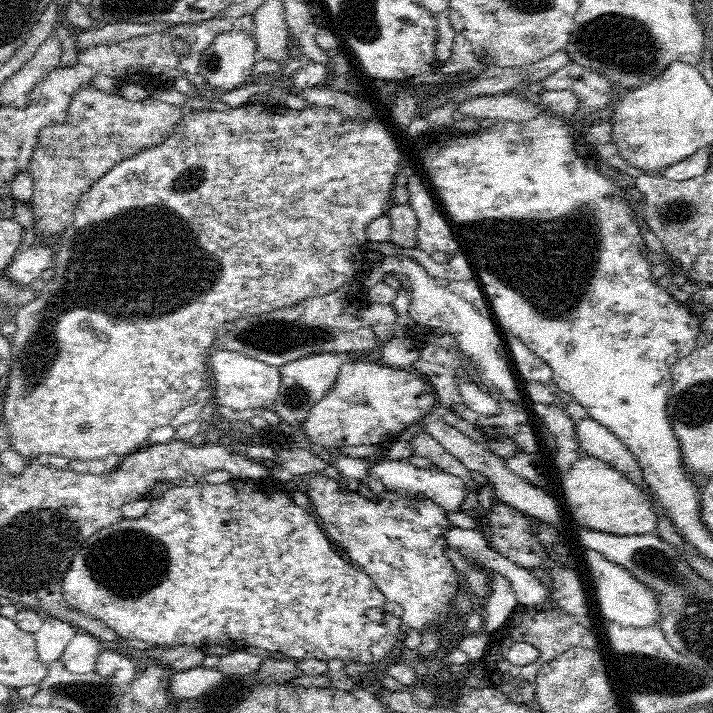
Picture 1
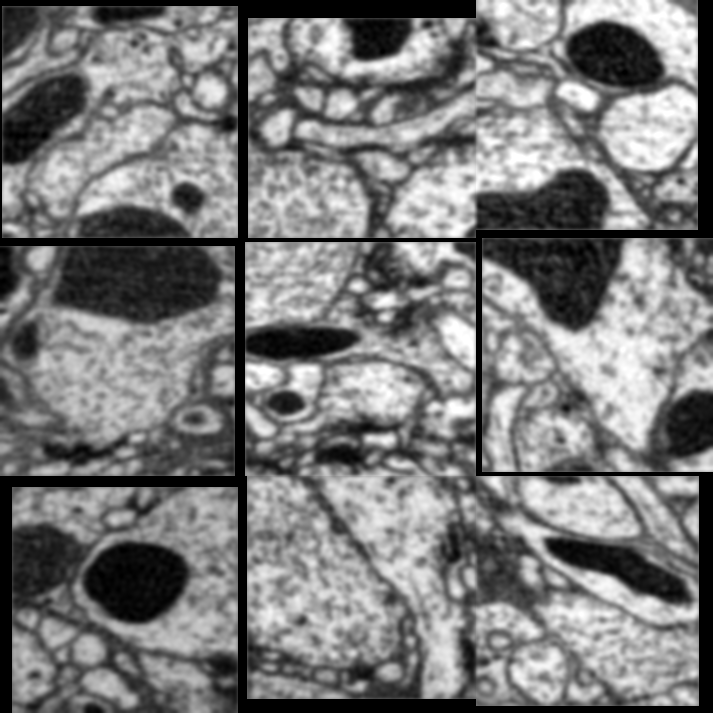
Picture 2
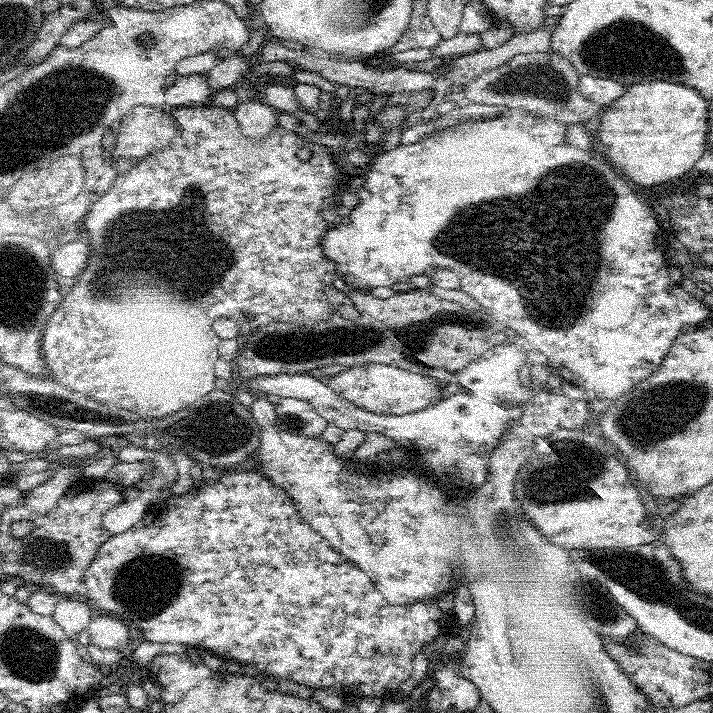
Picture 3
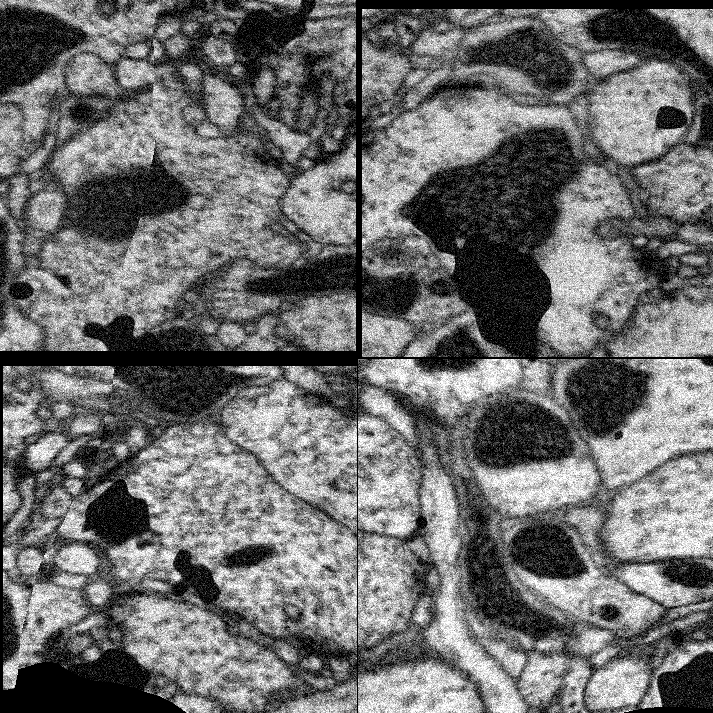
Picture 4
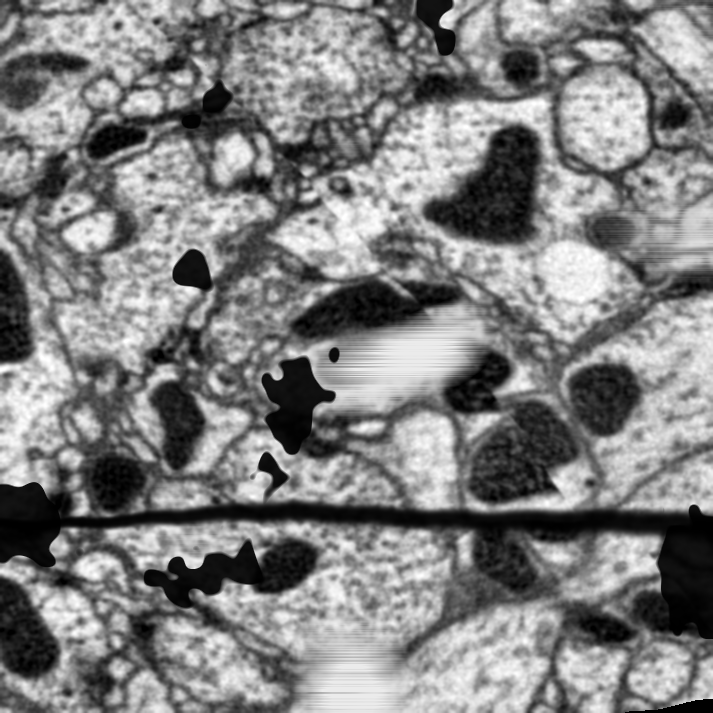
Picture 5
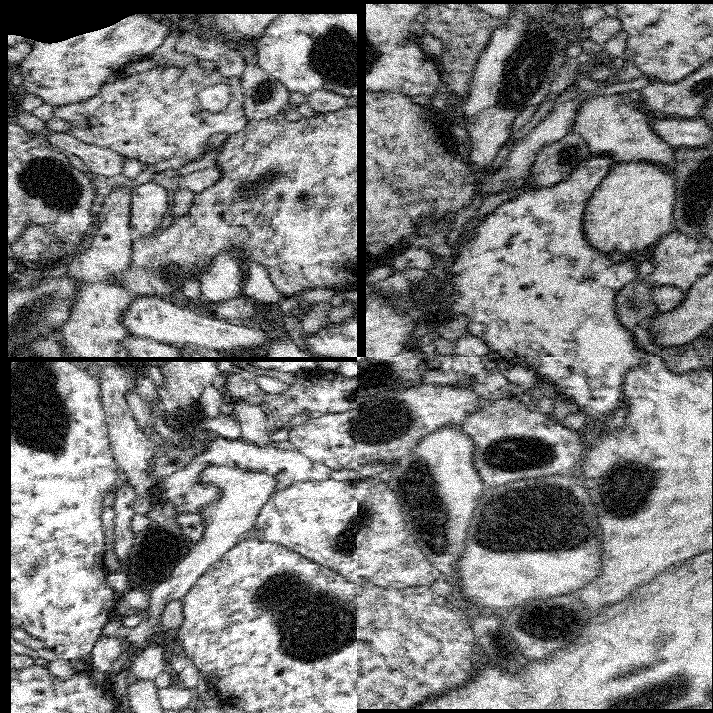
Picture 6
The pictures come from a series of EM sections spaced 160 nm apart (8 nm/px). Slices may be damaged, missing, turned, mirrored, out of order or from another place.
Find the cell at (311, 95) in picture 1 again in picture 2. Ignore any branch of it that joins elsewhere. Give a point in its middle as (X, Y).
(386, 167)

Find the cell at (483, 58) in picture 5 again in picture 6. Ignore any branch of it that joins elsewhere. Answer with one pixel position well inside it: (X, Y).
(554, 165)

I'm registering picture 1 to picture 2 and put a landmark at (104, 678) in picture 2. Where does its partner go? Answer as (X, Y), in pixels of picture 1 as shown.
(106, 667)

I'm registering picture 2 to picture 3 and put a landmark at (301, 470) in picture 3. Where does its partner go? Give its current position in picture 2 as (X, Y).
(292, 448)

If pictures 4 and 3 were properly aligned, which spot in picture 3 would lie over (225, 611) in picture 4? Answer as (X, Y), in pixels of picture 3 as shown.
(267, 675)

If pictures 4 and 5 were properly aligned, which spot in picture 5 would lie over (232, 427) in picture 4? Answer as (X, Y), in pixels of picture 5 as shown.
(231, 484)

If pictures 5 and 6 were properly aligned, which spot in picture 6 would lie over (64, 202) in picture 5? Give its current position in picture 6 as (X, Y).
(97, 278)

